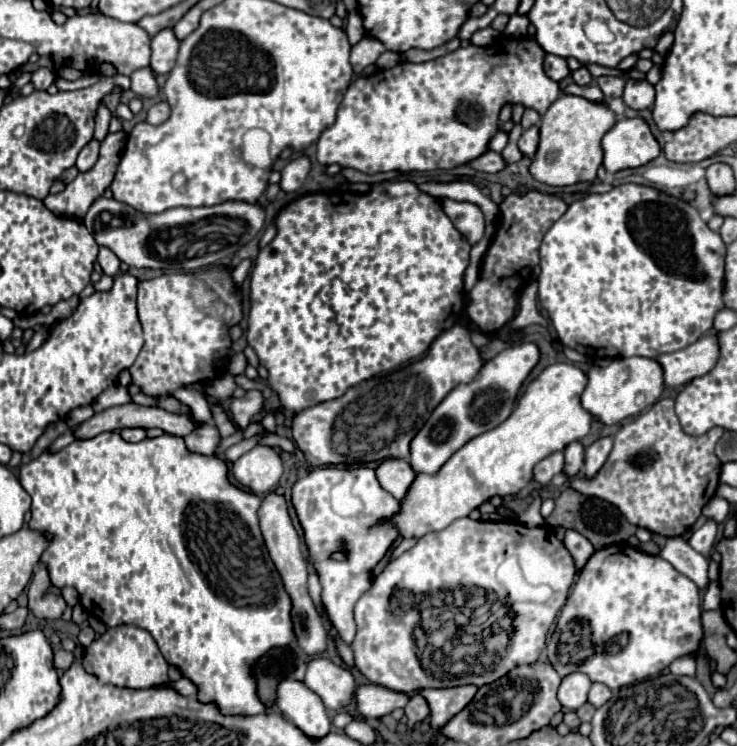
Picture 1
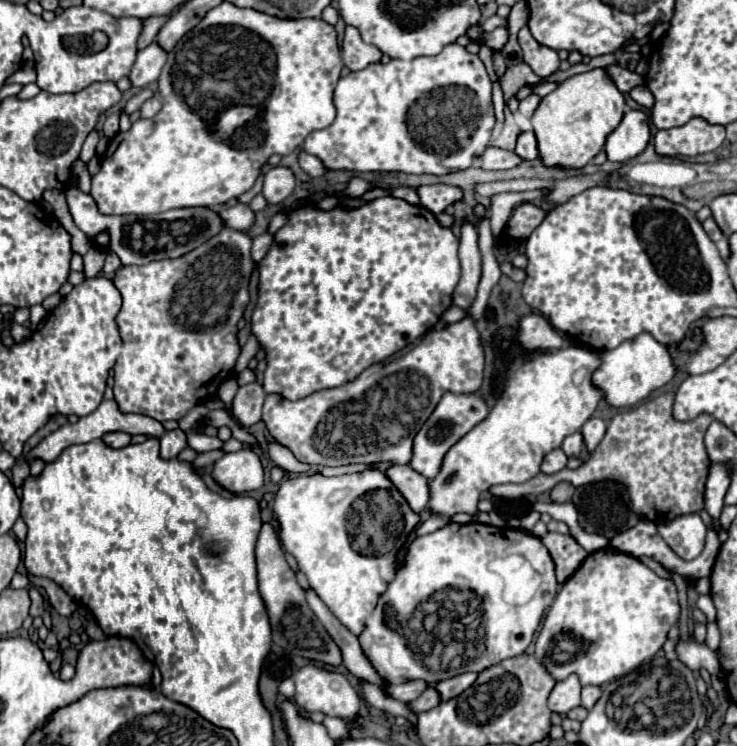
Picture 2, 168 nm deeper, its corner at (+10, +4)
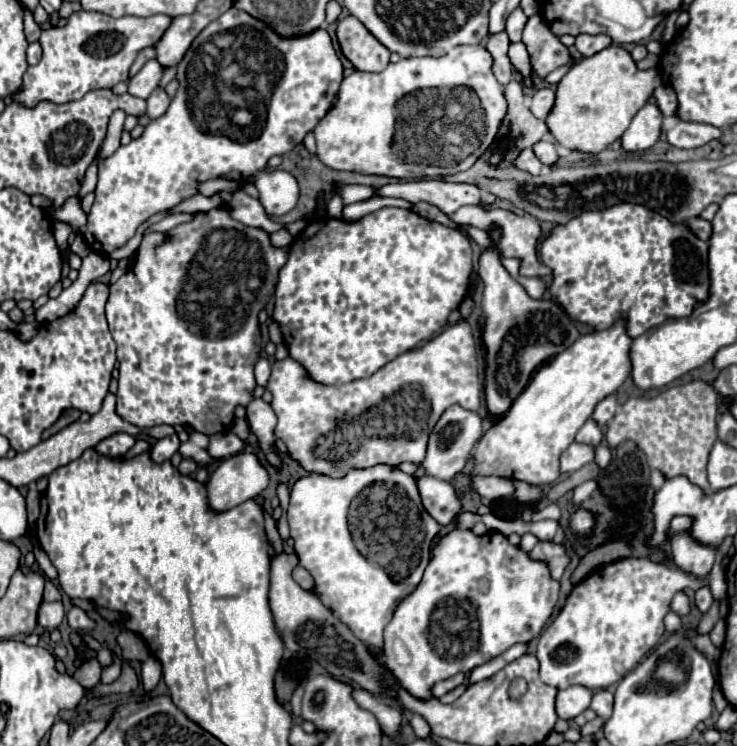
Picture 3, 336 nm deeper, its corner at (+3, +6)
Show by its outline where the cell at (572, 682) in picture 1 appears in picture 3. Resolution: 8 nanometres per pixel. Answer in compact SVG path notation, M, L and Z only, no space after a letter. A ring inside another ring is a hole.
M572 685L568 689L562 689L556 695L556 713L560 719L570 721L590 707L590 699L592 691L582 685Z

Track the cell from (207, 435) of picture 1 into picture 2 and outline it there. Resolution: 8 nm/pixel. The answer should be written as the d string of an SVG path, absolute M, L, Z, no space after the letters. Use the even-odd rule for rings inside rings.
M181 429L167 431L159 441L161 441L161 457L163 459L173 459L187 447L187 435Z

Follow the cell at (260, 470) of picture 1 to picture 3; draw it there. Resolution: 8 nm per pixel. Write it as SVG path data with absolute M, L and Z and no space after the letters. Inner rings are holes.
M238 453L218 463L206 489L212 511L228 511L248 499L258 497L268 487L268 471L254 453Z

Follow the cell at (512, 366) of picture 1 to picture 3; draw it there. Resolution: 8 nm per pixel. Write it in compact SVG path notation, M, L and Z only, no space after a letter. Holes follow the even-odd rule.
M460 405L448 407L444 411L444 415L440 417L440 421L436 423L434 431L430 433L428 453L426 453L426 459L422 463L424 473L432 475L436 479L444 479L444 481L454 479L454 475L458 475L466 467L466 463L472 455L472 449L478 443L478 439L482 437L482 433L484 433L482 431L482 419L478 417L478 413L466 411Z

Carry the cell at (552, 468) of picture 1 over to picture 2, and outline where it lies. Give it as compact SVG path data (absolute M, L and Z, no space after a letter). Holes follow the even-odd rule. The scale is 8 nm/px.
M553 449L551 453L545 455L545 459L541 463L541 471L547 473L547 475L551 475L551 473L557 473L557 471L565 469L565 465L567 465L565 453L561 449Z

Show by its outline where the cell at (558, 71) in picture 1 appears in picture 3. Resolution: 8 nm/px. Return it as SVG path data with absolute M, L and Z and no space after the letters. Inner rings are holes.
M540 15L528 19L522 43L526 45L532 71L538 77L546 77L554 69L570 63L568 47L560 43L560 39L548 29L548 23Z

